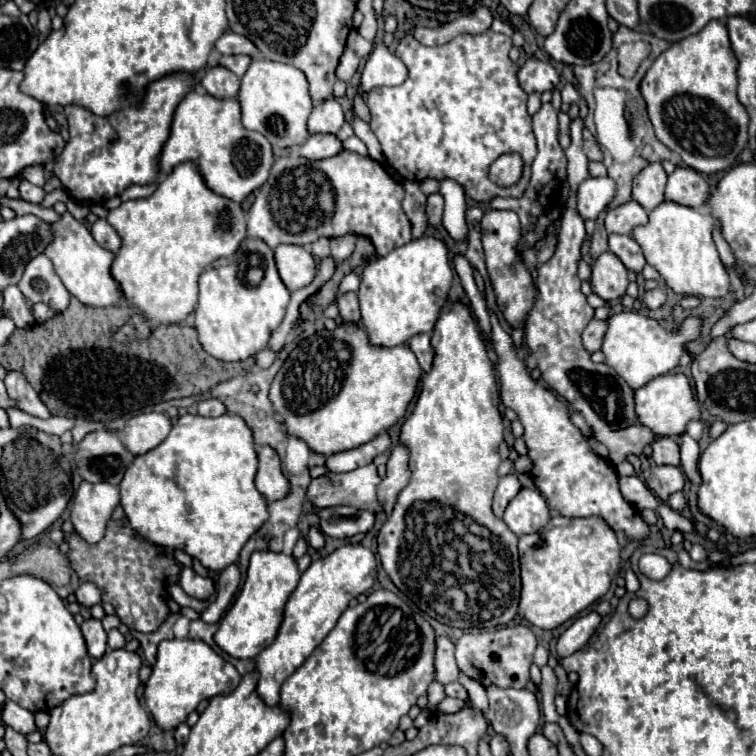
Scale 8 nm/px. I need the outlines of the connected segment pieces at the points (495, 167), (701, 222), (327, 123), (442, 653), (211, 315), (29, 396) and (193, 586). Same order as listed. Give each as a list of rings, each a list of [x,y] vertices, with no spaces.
[[[504,154],[492,162],[490,180],[500,186],[512,186],[522,174],[522,158],[518,154]]]
[[[664,200],[658,208],[650,210],[648,224],[634,228],[632,238],[640,244],[646,262],[660,272],[668,288],[676,294],[720,298],[728,292],[730,282],[712,242],[712,228],[714,218],[708,212]]]
[[[328,98],[312,108],[308,118],[310,134],[336,134],[344,124],[344,112],[336,98]]]
[[[436,636],[434,668],[436,668],[436,680],[440,684],[454,682],[458,676],[458,666],[454,660],[454,644],[444,636]]]
[[[244,238],[232,264],[208,268],[198,278],[200,298],[194,310],[196,332],[202,348],[216,360],[238,362],[266,348],[270,334],[280,326],[286,314],[290,292],[282,284],[272,250],[262,240]]]
[[[8,372],[6,378],[4,378],[4,384],[6,384],[6,392],[12,400],[16,400],[16,406],[32,416],[38,416],[38,418],[48,418],[50,412],[48,408],[44,406],[44,402],[38,398],[36,390],[28,384],[26,376],[22,372]]]
[[[182,568],[180,586],[188,596],[200,598],[200,600],[208,600],[214,594],[214,582],[210,578],[198,576],[192,568]]]

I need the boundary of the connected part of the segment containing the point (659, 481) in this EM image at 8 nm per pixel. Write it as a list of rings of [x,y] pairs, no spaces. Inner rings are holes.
[[[650,466],[642,472],[648,488],[660,498],[666,500],[672,492],[684,488],[684,474],[676,466]]]

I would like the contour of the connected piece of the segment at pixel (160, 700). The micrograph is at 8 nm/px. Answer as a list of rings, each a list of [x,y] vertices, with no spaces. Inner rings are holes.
[[[164,640],[158,646],[156,664],[152,666],[152,674],[146,682],[144,706],[150,710],[156,726],[168,732],[186,722],[188,714],[194,712],[204,698],[228,694],[236,688],[238,682],[240,674],[236,668],[218,656],[208,644],[200,640]]]

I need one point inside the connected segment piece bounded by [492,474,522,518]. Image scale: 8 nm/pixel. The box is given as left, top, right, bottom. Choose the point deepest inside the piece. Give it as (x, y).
(509, 486)

